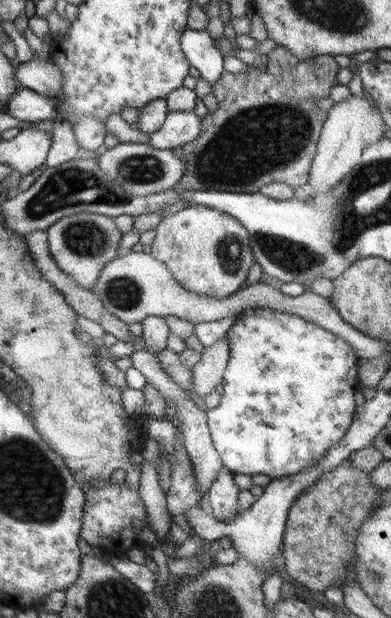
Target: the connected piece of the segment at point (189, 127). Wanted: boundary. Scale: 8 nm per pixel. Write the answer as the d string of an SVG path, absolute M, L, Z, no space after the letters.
M194 111L168 112L164 125L149 136L149 145L157 150L172 151L196 140L201 121Z

